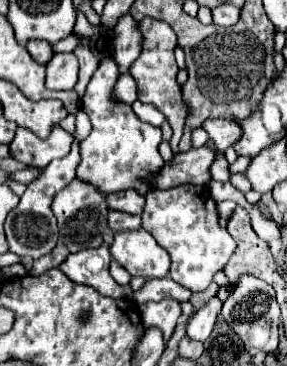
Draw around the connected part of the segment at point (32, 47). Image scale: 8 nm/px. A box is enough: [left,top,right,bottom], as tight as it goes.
[26,40,54,64]

